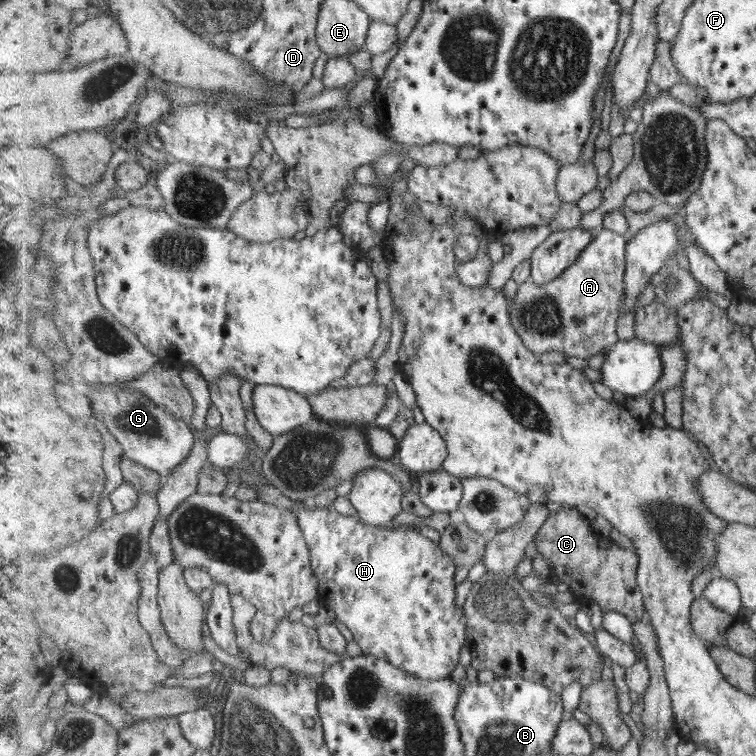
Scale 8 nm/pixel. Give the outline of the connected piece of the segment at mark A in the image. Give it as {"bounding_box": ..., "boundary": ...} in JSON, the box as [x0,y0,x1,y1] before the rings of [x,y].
{"bounding_box":[509,229,626,360],"boundary":[[[603,229],[583,249],[583,254],[561,276],[537,286],[527,281],[518,286],[509,312],[515,329],[527,348],[540,356],[555,350],[569,357],[587,360],[609,350],[617,338],[617,320],[626,304],[625,235]]]}

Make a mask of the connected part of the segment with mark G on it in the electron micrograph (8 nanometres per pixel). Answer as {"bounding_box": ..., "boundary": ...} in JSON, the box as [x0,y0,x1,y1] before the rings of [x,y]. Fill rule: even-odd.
{"bounding_box":[86,383,196,478],"boundary":[[[123,383],[98,387],[97,392],[86,391],[91,396],[94,419],[101,421],[121,444],[124,458],[134,460],[167,478],[183,464],[183,460],[191,456],[196,443],[189,428],[191,423],[177,420],[151,398],[143,396],[141,390],[137,392],[135,388],[125,388]]]}

